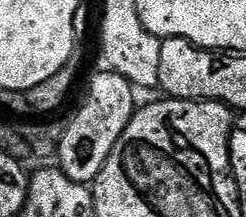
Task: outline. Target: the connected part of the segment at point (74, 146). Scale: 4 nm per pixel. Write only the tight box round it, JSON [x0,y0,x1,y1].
[56,69,136,185]

